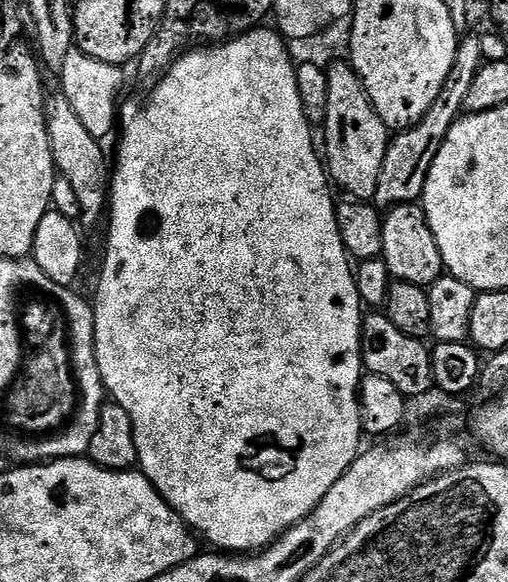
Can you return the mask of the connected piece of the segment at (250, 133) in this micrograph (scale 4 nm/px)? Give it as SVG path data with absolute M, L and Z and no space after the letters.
M251 29L251 30L248 30L248 32L247 32L247 34L246 34L246 36L245 36L245 39L246 39L246 42L247 42L247 41L249 41L249 42L251 42L251 43L255 43L255 44L253 44L253 45L252 45L252 47L227 47L227 46L231 46L231 45L225 45L225 46L222 46L222 47L221 47L221 48L220 48L220 49L219 49L219 50L221 50L221 51L220 51L220 53L219 53L219 55L215 55L215 56L213 56L213 57L212 57L212 59L209 59L209 58L207 58L207 57L195 57L195 58L193 58L193 59L187 59L187 58L188 58L188 57L181 57L181 58L179 58L179 59L177 59L177 60L176 60L176 61L175 61L175 63L173 63L173 64L172 64L172 65L171 65L171 67L169 67L169 68L168 68L168 69L167 69L167 71L166 71L166 73L165 73L165 74L164 74L164 75L163 75L163 76L162 76L162 79L163 79L163 78L164 78L164 79L163 79L163 81L162 81L162 82L161 82L161 83L160 83L160 84L159 84L159 85L158 85L158 86L157 86L157 87L156 87L156 88L155 88L155 89L154 89L154 90L153 90L153 91L152 91L152 93L151 93L151 97L150 97L150 98L149 98L149 99L148 99L148 101L147 101L147 104L145 104L145 105L144 105L144 107L143 107L143 108L141 108L141 109L140 109L140 111L134 111L134 109L133 109L133 108L131 108L131 107L127 107L127 106L124 106L124 107L123 107L123 108L122 108L122 111L121 111L121 131L122 131L122 127L123 127L123 140L121 140L121 141L120 141L120 143L119 143L119 156L117 156L117 157L116 157L116 159L115 159L115 156L114 156L114 159L113 159L113 174L112 174L112 175L111 175L111 176L110 176L110 179L109 179L109 223L110 223L110 219L111 219L111 232L109 232L109 233L108 233L108 235L107 235L107 256L105 256L105 257L104 257L104 259L103 259L103 272L101 272L101 273L100 273L100 275L99 275L99 288L97 288L97 289L96 289L96 291L95 291L95 299L94 299L94 298L93 298L93 310L94 310L94 312L95 312L95 360L96 360L96 361L97 361L97 369L98 369L98 370L99 370L99 372L100 372L100 373L101 373L101 377L102 377L102 378L103 378L103 385L104 385L104 388L105 388L105 391L106 391L106 394L107 394L107 395L108 395L108 396L110 396L110 398L111 398L111 399L112 399L112 400L114 400L114 402L117 402L117 403L119 403L119 404L120 404L120 405L121 405L121 409L125 409L125 413L129 413L129 417L130 417L130 418L131 418L131 420L132 420L132 421L133 421L133 437L134 437L134 438L135 438L135 444L136 444L136 445L137 445L137 453L138 453L138 454L139 454L139 462L138 462L138 464L137 464L137 467L138 467L138 470L139 470L139 471L140 471L140 472L141 472L141 473L142 473L142 475L143 475L143 476L144 476L144 477L146 477L146 479L148 479L148 481L149 481L149 482L151 482L151 483L152 483L152 484L153 484L153 486L154 486L154 487L155 487L155 489L156 489L156 491L158 491L158 493L159 493L159 495L160 495L160 497L162 497L162 498L163 498L163 500L164 500L164 501L165 501L165 502L167 502L167 503L168 503L168 505L169 505L169 506L171 506L171 507L172 507L172 509L174 509L174 511L176 511L176 513L178 513L178 515L179 515L179 517L180 517L180 519L182 519L182 520L183 520L183 522L184 522L184 523L186 523L186 524L187 524L187 526L188 526L188 527L190 527L190 528L191 528L191 530L192 530L192 532L195 532L195 533L198 533L198 534L199 534L199 535L200 535L200 536L202 536L202 535L201 535L201 534L203 534L203 535L204 535L204 537L205 537L205 538L207 538L207 539L208 539L208 541L209 541L209 542L211 542L211 543L215 543L215 542L217 542L217 541L218 541L218 539L228 539L228 541L229 541L229 542L231 542L231 543L240 543L240 545L241 545L241 546L243 546L243 547L255 547L255 548L251 548L251 549L262 549L262 548L264 548L264 547L266 547L266 546L268 546L268 545L270 545L270 544L272 544L272 543L274 543L274 542L275 542L275 540L276 540L276 539L278 539L278 538L279 538L279 536L281 536L281 535L283 535L283 534L284 534L284 533L286 533L286 532L287 532L287 530L289 530L289 529L290 529L290 528L291 528L291 526L292 526L292 525L294 525L294 523L300 523L300 521L301 521L301 520L302 520L302 519L304 519L304 518L305 518L305 517L306 517L306 516L307 516L307 515L308 515L308 514L309 514L309 513L313 513L313 509L314 509L314 508L315 508L315 507L316 507L316 505L318 505L318 504L319 504L319 503L320 503L320 501L321 501L321 500L323 500L323 498L324 498L324 497L325 497L325 493L329 493L329 489L333 489L333 485L334 485L334 484L335 484L335 483L336 483L336 481L338 481L338 479L340 479L340 478L341 478L341 477L342 477L342 475L343 475L343 474L344 474L344 473L345 473L345 472L346 472L346 471L348 471L348 469L349 469L349 468L350 468L350 467L351 467L351 464L352 464L352 463L354 463L354 462L355 462L355 460L356 460L356 459L358 459L358 458L359 458L359 456L360 456L360 454L361 454L361 446L360 446L360 447L359 447L359 442L361 442L361 441L362 441L362 439L365 439L365 432L364 432L364 430L363 430L363 416L362 416L362 414L361 414L361 412L360 412L360 410L359 410L359 389L360 389L360 386L361 386L361 380L362 380L362 379L363 379L363 378L364 378L364 375L365 375L365 368L364 368L364 366L363 366L363 321L364 321L364 318L365 318L365 304L364 304L364 302L363 302L363 300L361 300L361 299L360 299L360 297L359 297L359 293L358 293L358 285L357 285L357 283L356 283L356 272L355 272L355 271L354 271L354 270L353 270L353 263L352 263L352 260L351 260L351 259L350 259L350 258L349 258L349 256L348 256L348 253L347 253L347 250L346 250L346 249L345 249L345 245L344 245L344 244L343 244L343 242L342 242L342 241L341 241L341 233L340 233L340 232L339 232L339 217L338 217L338 214L337 214L337 199L334 199L334 197L333 197L333 196L331 196L331 191L332 191L332 192L333 192L333 187L332 187L332 184L331 184L331 183L330 183L330 182L329 182L329 172L328 172L328 170L327 170L327 168L326 168L326 166L325 166L325 163L324 163L324 160L323 160L323 159L322 159L322 158L321 158L321 155L320 155L320 152L319 152L319 155L318 155L318 153L317 153L317 152L315 152L315 143L314 143L314 141L313 141L313 140L311 140L311 131L313 131L313 125L312 125L312 124L311 124L311 122L310 122L310 121L308 121L308 120L307 120L307 118L306 118L306 117L305 117L305 109L304 109L304 108L303 108L303 106L302 106L302 105L301 105L301 93L300 93L300 92L299 92L299 90L298 90L298 89L297 89L297 77L296 77L296 76L295 76L295 72L296 72L296 70L297 70L297 67L296 67L296 64L295 64L295 63L294 63L294 62L293 62L293 63L292 63L292 64L291 64L291 55L290 55L290 53L289 53L289 52L287 52L287 51L286 51L286 49L285 49L285 48L283 48L283 47L282 47L282 45L283 45L283 46L284 46L284 44L283 44L283 43L282 43L282 42L279 42L279 43L280 43L280 44L279 44L279 43L271 43L271 42L273 42L273 41L274 41L274 39L277 39L277 35L276 35L276 32L275 32L275 31L274 31L274 30L271 30L271 29L270 29L270 31L259 31L259 30L263 30L263 29Z

